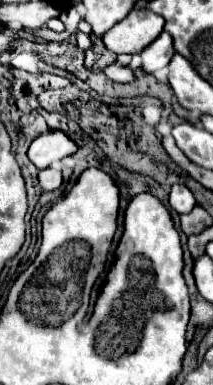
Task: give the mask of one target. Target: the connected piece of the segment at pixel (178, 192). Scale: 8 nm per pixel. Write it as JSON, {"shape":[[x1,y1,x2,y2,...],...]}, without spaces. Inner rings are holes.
{"shape":[[174,184,170,190,170,206,178,214,190,214,192,208,196,206,196,200,194,200,194,194,190,192,190,188,186,188,184,184]]}

